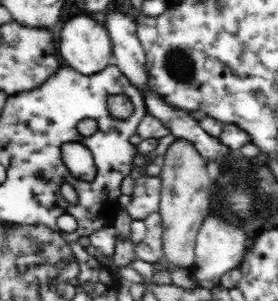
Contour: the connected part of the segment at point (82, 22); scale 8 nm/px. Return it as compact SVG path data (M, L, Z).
M77 16L66 21L57 42L61 62L81 74L99 72L113 62L107 29L90 17Z

